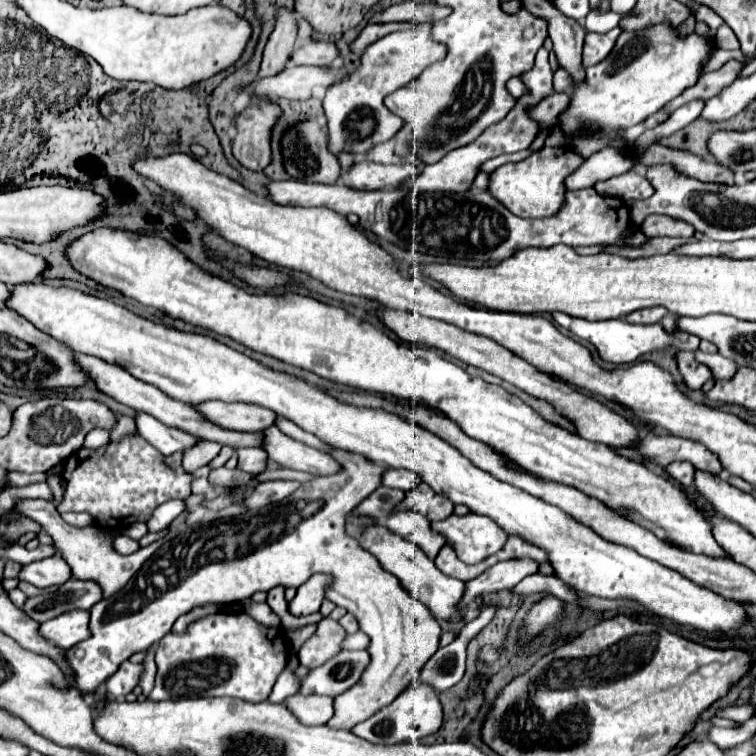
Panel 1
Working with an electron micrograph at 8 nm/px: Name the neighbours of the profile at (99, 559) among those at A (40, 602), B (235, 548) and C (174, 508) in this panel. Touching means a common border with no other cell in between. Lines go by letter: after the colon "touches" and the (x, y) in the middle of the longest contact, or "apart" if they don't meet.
A: touches (91, 580)
B: touches (142, 564)
C: touches (178, 516)

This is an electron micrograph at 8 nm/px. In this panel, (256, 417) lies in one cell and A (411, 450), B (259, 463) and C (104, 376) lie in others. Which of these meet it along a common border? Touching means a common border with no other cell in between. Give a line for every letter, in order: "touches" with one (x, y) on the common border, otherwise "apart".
A: touches (240, 402)
B: apart
C: touches (223, 427)

